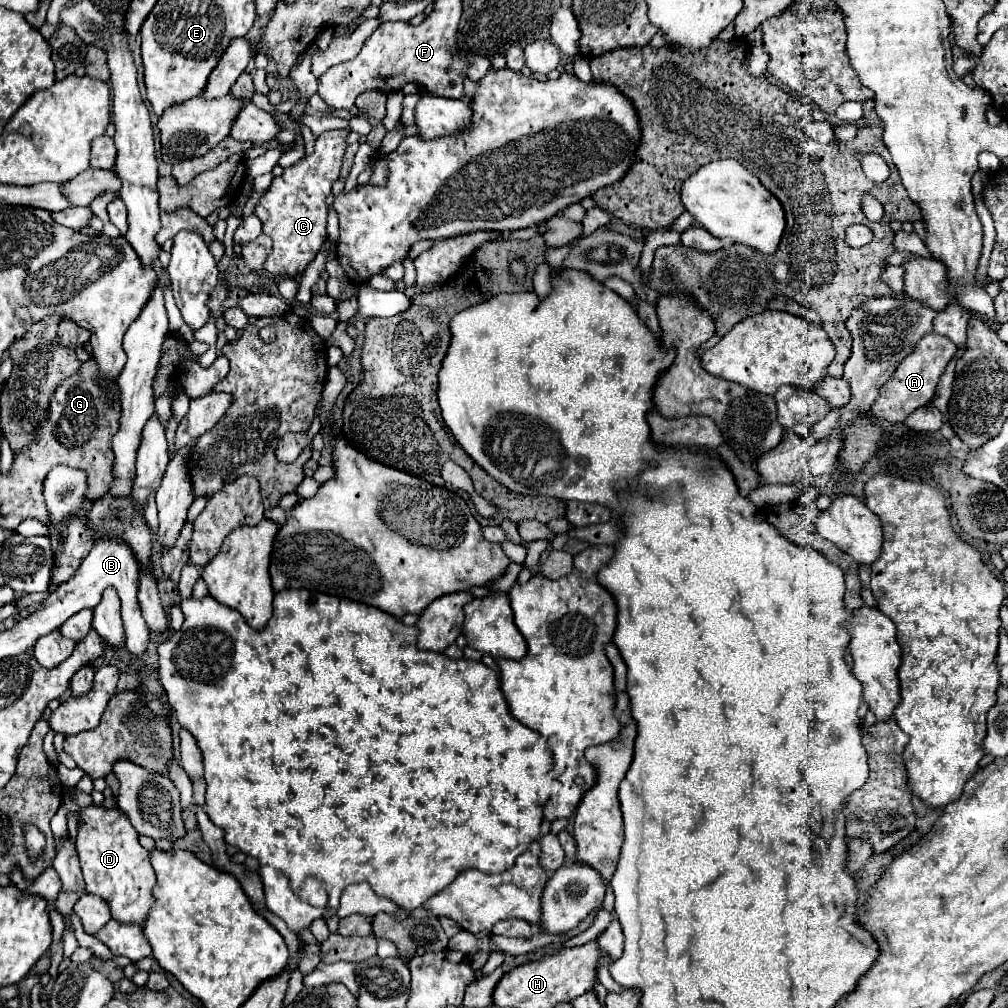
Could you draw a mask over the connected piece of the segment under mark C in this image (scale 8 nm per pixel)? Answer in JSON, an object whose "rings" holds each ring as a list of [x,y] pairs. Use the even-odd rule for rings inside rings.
{"rings":[[[349,128],[343,130],[327,130],[317,136],[313,152],[303,156],[293,166],[285,168],[279,178],[273,178],[267,194],[255,208],[255,214],[263,222],[263,232],[273,240],[273,254],[265,260],[263,268],[273,276],[303,276],[305,268],[315,260],[321,252],[323,242],[327,240],[327,204],[325,198],[331,192],[333,182],[339,178],[341,160],[347,150],[345,138],[349,136]]]}

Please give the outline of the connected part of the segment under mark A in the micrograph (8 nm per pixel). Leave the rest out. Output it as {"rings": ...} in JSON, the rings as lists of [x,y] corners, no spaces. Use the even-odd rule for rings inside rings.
{"rings":[[[935,332],[923,336],[919,346],[915,346],[915,350],[907,358],[903,358],[903,362],[899,362],[891,378],[881,386],[879,396],[871,406],[871,414],[879,420],[897,424],[897,422],[903,422],[919,406],[927,406],[933,400],[935,386],[941,374],[945,372],[945,366],[949,364],[949,360],[955,356],[955,352],[957,352],[957,346],[949,338]]]}

